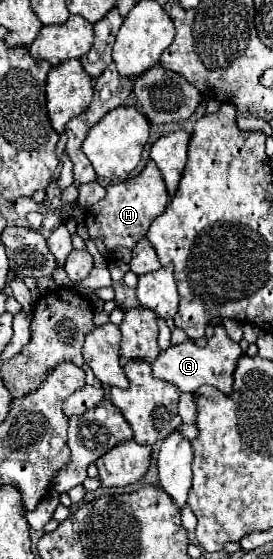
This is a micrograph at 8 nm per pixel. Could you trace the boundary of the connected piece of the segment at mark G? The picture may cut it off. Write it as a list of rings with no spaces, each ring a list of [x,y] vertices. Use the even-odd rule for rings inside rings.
[[[222,324],[214,328],[214,336],[208,338],[208,344],[204,348],[196,346],[192,340],[186,340],[184,344],[170,346],[168,350],[160,352],[156,362],[152,364],[152,374],[160,380],[166,380],[170,384],[176,384],[182,392],[196,392],[200,386],[208,384],[218,388],[224,394],[232,392],[234,382],[234,370],[238,366],[238,358],[242,356],[242,348],[238,342],[234,342]]]

